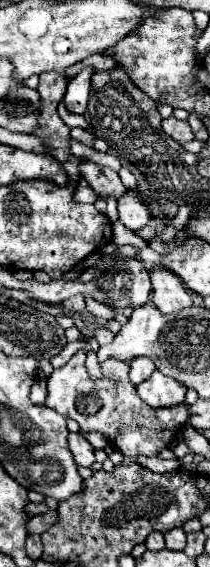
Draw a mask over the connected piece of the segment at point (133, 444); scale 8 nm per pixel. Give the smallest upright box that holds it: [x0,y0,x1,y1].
[46,350,190,462]

